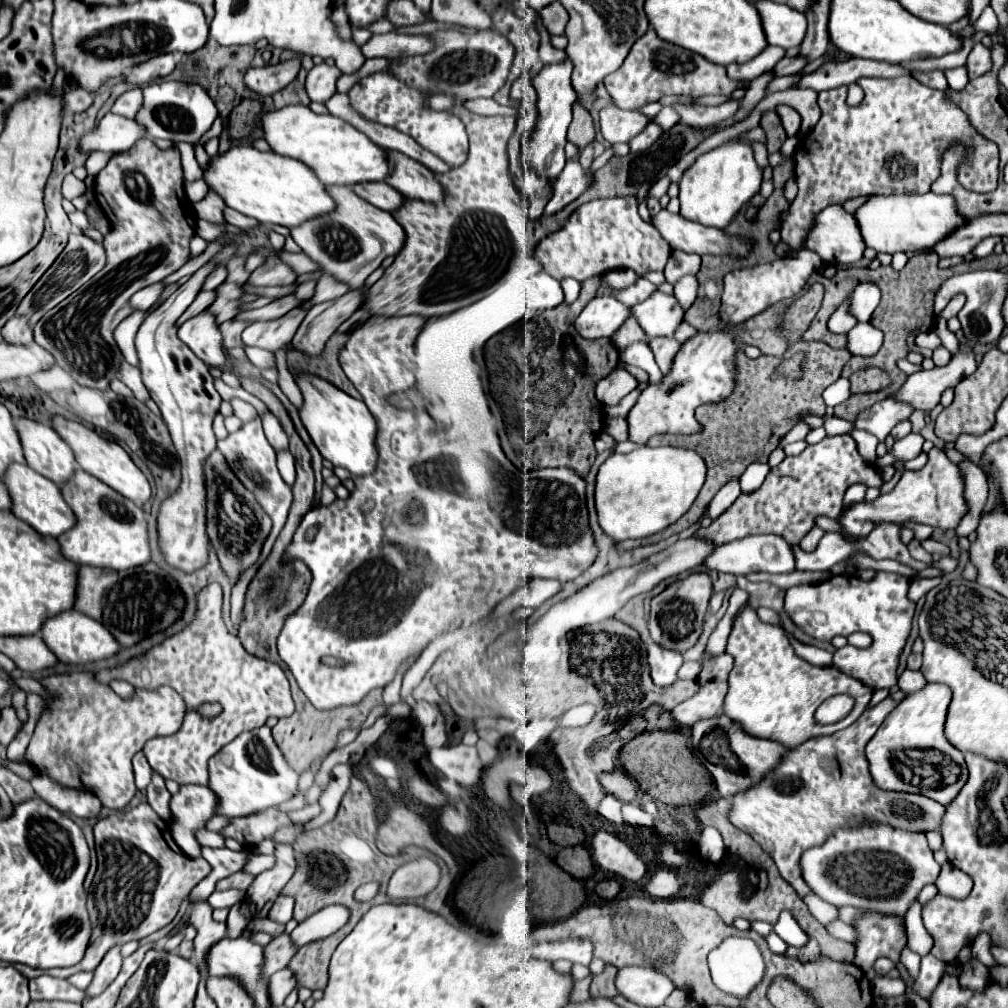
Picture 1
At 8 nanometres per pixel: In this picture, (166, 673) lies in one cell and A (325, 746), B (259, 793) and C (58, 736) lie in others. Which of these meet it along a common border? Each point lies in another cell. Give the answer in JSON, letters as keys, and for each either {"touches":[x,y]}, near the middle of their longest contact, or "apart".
{"A":{"touches":[290,693]},"B":{"touches":[224,746]},"C":{"touches":[182,699]}}

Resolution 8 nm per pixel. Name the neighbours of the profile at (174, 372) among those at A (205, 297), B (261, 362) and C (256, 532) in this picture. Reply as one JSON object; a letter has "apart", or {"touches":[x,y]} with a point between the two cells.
{"A":{"touches":[186,308]},"B":"apart","C":{"touches":[206,501]}}

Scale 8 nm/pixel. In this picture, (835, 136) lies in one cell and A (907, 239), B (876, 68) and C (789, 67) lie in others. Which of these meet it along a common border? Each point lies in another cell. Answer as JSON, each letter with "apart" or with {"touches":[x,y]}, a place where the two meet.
{"A":{"touches":[898,192]},"B":{"touches":[879,77]},"C":"apart"}

